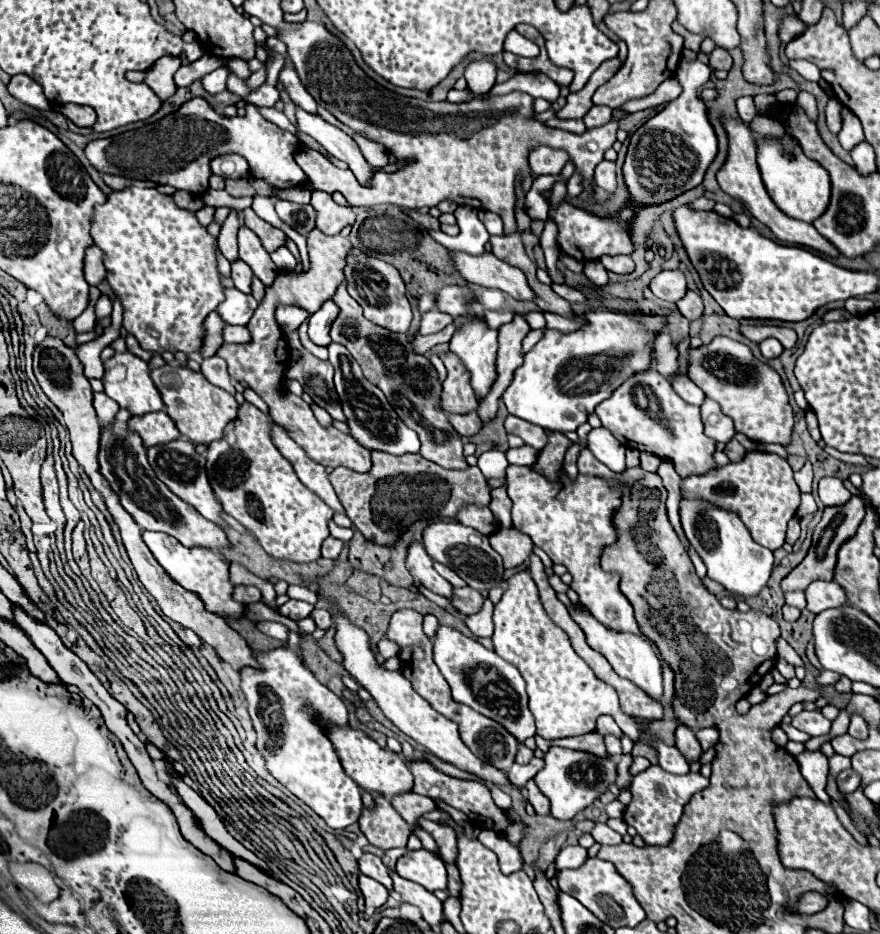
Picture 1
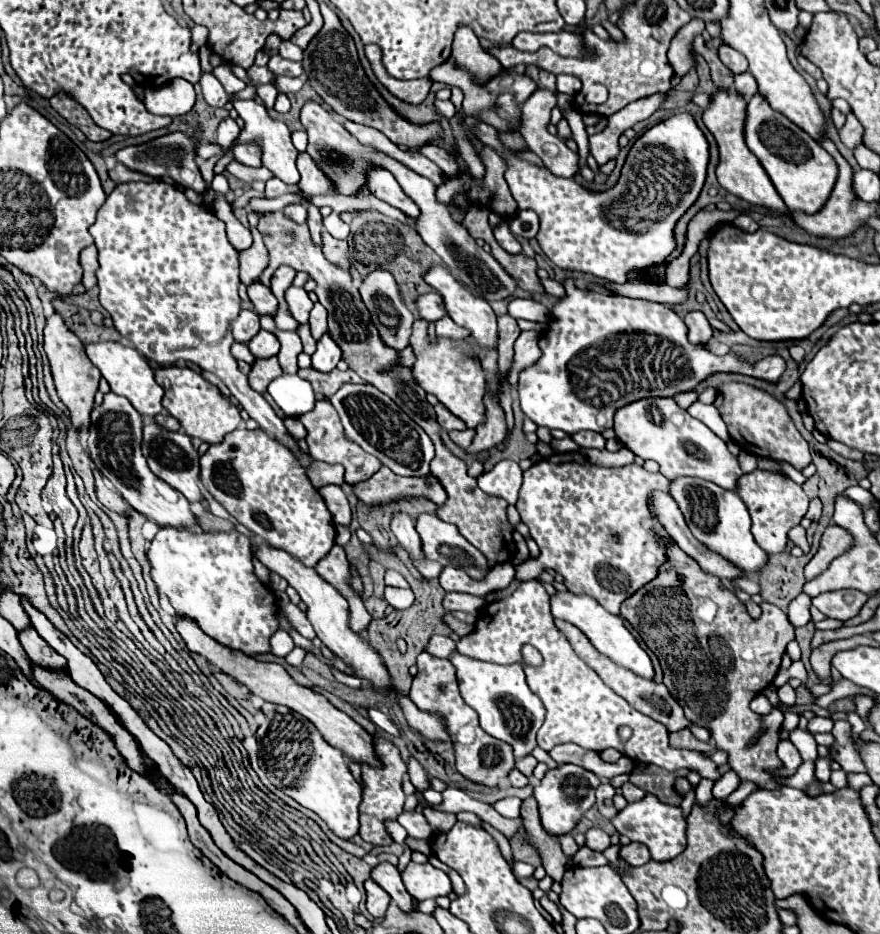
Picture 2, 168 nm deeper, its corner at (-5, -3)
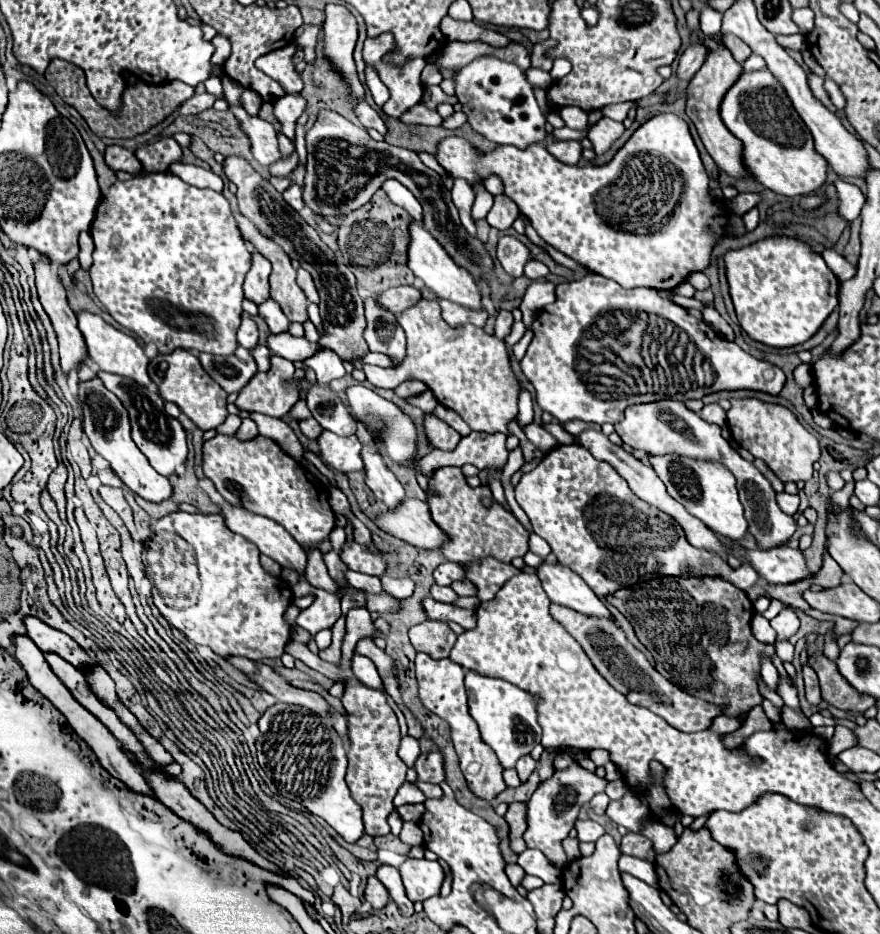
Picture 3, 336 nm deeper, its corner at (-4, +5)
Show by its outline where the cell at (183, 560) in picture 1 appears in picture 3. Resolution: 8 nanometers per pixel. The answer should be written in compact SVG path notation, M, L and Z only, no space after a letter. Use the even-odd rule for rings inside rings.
M178 511L172 515L176 517L162 517L154 529L172 531L194 549L202 589L192 607L174 609L162 603L160 593L154 587L152 597L160 613L196 645L208 645L222 657L242 655L252 661L280 657L284 653L284 645L290 641L290 625L284 623L284 609L292 601L290 585L284 579L268 575L260 567L258 547L242 535L232 533L220 513L190 515Z

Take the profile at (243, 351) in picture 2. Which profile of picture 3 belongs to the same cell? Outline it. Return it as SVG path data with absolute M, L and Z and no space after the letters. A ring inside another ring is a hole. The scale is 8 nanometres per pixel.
M256 345L250 353L252 353L252 357L256 359L258 369L260 369L260 371L266 371L266 369L268 369L268 361L270 361L270 351L268 351L268 347Z

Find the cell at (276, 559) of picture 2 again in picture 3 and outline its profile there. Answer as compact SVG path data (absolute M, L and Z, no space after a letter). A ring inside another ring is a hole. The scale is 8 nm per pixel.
M232 507L222 511L226 525L234 531L252 541L260 553L268 555L282 567L288 567L304 579L306 571L306 553L296 543L296 539L276 521L270 521L262 515L252 515L244 507Z

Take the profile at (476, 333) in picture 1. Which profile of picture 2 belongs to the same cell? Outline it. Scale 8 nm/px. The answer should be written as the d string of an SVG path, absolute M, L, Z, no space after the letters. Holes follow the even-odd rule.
M433 265L425 275L423 275L425 283L431 285L443 299L443 305L445 305L445 311L447 315L461 327L469 329L471 331L471 337L475 339L477 345L481 347L491 347L497 343L497 317L493 313L493 309L489 307L489 303L481 297L475 297L471 291L467 291L443 265Z

